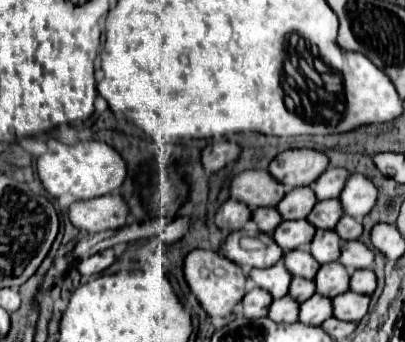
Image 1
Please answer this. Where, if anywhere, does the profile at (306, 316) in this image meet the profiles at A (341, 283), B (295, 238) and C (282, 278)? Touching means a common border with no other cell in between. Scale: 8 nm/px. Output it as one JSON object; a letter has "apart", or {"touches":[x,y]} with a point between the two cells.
{"A":{"touches":[323,295]},"B":"apart","C":"apart"}

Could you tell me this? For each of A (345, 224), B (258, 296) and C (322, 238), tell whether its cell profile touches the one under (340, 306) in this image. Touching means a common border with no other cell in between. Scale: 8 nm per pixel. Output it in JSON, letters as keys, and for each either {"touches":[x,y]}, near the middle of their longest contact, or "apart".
{"A":"apart","B":"apart","C":"apart"}

